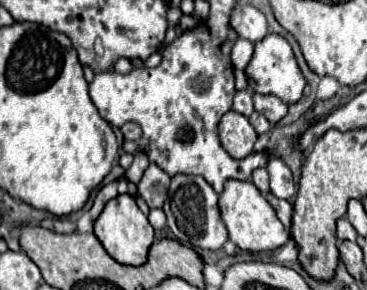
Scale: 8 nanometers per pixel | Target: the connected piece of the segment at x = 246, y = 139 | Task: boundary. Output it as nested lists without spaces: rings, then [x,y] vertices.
[[[227,111],[219,123],[219,139],[221,139],[223,149],[231,157],[243,159],[249,153],[253,153],[257,133],[245,115],[235,113],[235,111]]]

